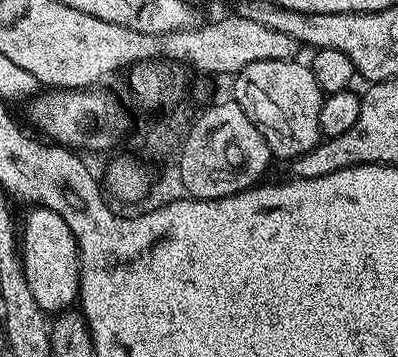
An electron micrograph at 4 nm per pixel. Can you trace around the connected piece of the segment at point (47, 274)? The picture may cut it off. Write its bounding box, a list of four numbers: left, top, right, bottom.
[21,207,81,315]

